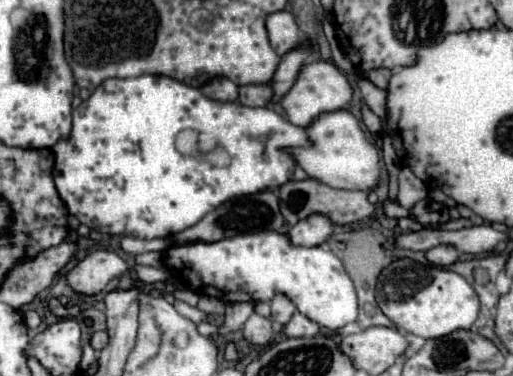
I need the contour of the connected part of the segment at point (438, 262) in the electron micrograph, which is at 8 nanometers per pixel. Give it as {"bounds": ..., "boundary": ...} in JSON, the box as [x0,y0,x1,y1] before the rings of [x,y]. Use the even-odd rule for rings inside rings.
{"bounds":[427,244,459,266],"boundary":[[[441,244],[441,246],[435,246],[435,248],[427,250],[427,260],[433,262],[435,266],[451,266],[459,260],[459,252],[457,252],[455,246]],[[451,254],[453,254],[453,260],[451,260]]]}

